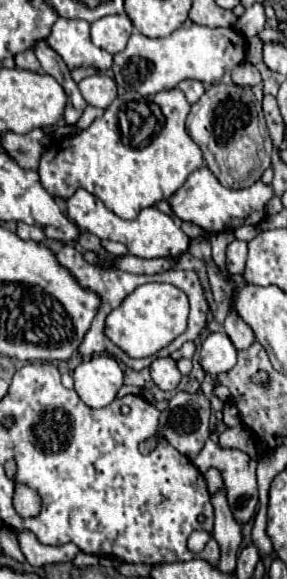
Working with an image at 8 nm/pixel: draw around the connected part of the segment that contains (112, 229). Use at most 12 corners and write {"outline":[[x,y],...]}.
{"outline":[[85,189],[65,199],[69,219],[143,259],[181,255],[189,237],[145,207],[117,217]]}

